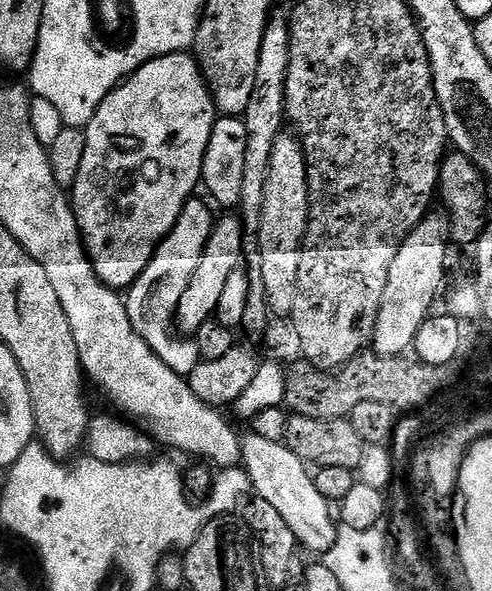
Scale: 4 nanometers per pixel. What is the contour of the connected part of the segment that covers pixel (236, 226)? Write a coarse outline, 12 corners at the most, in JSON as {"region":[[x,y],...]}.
{"region":[[236,215],[215,222],[182,300],[176,328],[213,320],[222,287],[245,260]]}

